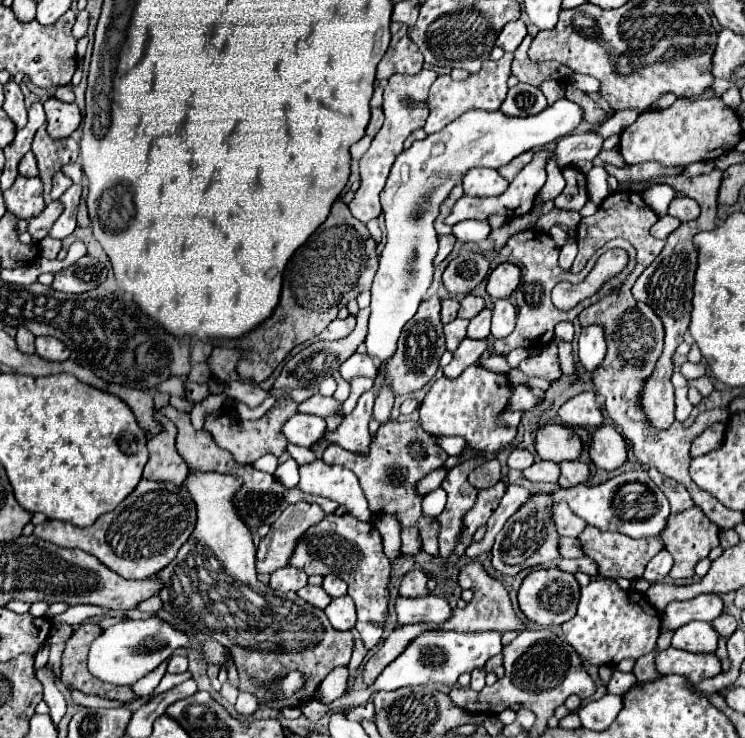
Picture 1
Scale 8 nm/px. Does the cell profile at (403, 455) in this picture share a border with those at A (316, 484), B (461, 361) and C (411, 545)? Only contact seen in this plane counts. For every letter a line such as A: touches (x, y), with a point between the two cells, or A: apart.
A: touches (357, 480)
B: apart
C: touches (418, 533)

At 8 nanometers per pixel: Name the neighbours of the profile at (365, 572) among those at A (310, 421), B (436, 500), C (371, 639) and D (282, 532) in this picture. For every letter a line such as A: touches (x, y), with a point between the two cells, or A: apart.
A: apart
B: apart
C: touches (371, 621)
D: touches (300, 537)

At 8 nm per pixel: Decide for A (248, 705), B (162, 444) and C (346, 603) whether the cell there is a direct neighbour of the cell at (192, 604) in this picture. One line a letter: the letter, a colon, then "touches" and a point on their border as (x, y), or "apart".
A: touches (251, 693)
B: touches (186, 476)
C: touches (332, 625)

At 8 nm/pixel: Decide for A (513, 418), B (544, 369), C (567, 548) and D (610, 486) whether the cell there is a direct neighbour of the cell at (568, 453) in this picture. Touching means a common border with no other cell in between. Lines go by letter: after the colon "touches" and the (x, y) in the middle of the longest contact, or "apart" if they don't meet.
A: apart
B: apart
C: apart
D: apart

